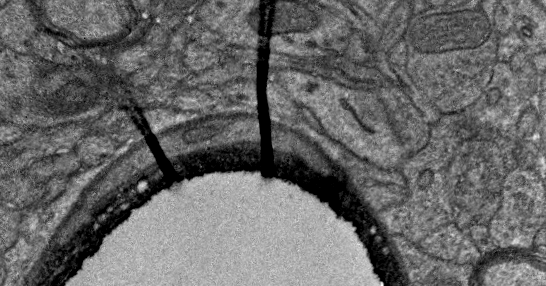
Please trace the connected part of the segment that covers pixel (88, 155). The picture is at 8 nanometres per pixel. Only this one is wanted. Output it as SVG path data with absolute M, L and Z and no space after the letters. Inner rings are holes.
M89 132L73 149L82 167L99 165L109 158L119 143L105 135Z

